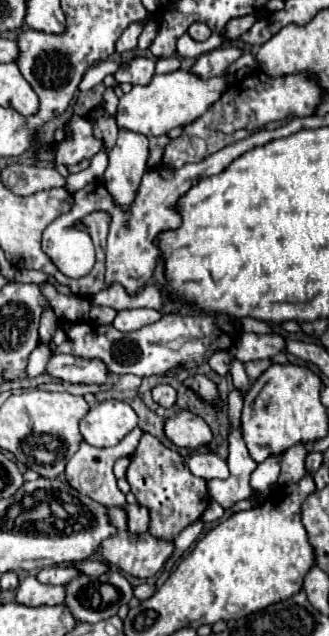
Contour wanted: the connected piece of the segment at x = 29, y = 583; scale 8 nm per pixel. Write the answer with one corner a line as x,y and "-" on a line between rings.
28,576
18,586
16,602
24,604
24,606
62,604
64,602
64,586
48,586
48,584
38,582
34,576

